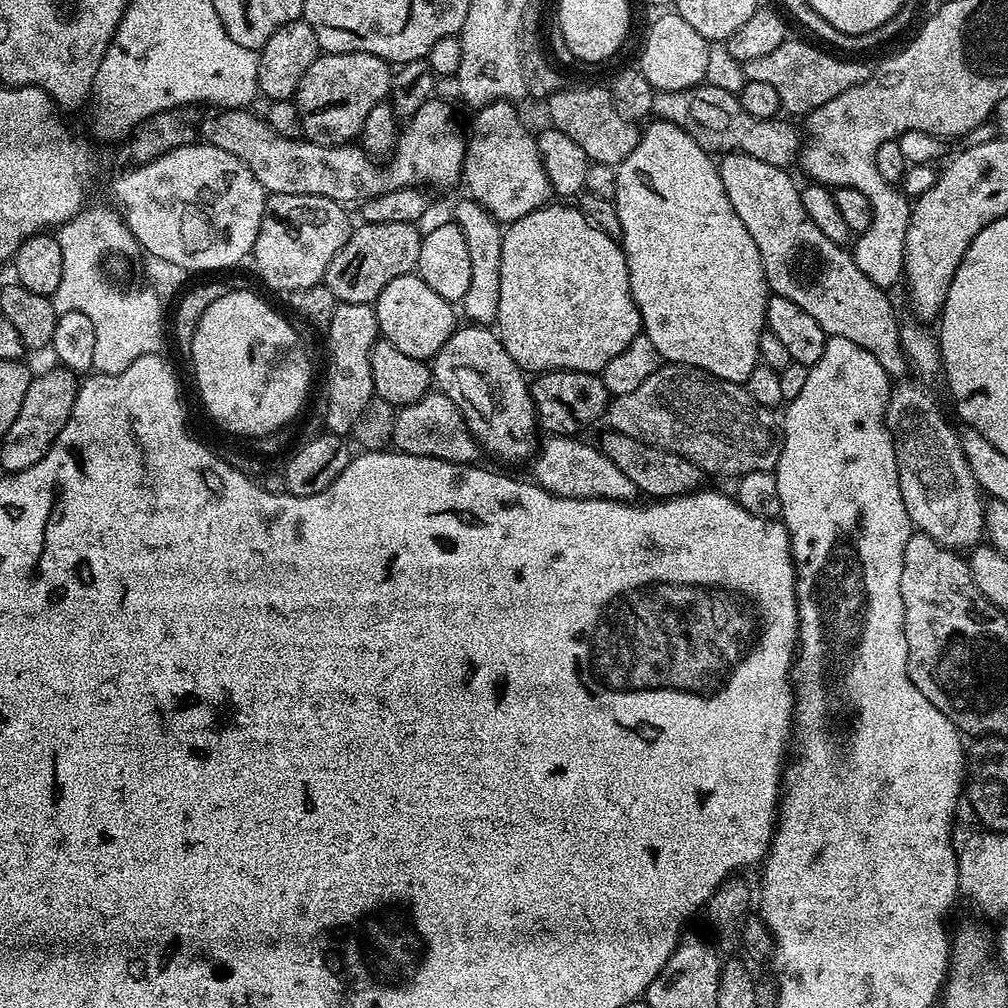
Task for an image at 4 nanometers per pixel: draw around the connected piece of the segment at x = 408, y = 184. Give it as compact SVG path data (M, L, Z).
M439 98L427 100L413 116L403 121L402 127L396 133L395 147L387 157L388 165L381 172L372 172L373 157L355 143L314 144L303 138L283 136L269 126L263 115L255 116L252 110L223 109L218 114L210 119L207 117L201 123L200 132L203 139L215 148L226 150L244 163L250 170L250 174L254 174L256 181L268 194L306 194L341 202L349 202L348 200L360 202L367 197L380 196L384 192L393 192L399 188L423 189L425 186L429 189L452 188L455 184L459 185L462 180L466 132L463 127L460 129L451 106Z

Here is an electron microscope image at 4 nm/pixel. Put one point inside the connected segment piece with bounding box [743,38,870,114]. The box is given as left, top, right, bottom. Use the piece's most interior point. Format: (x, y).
(806, 77)

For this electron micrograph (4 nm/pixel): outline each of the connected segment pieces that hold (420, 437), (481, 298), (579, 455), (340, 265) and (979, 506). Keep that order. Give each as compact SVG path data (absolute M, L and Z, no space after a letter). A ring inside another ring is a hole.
M430 390L418 402L405 404L397 411L391 447L398 452L414 454L415 456L429 456L455 464L476 464L479 461L479 456L482 456L482 449L476 443L476 437L466 426L458 406L454 406L454 402L450 402L450 398L446 398L443 392L439 390Z
M471 198L463 199L457 202L451 216L462 230L462 238L466 238L466 250L470 254L470 287L462 301L462 316L471 323L492 326L498 318L498 298L502 294L502 225L479 202Z
M576 436L543 437L538 451L531 457L531 479L546 489L552 496L574 498L575 500L623 500L632 502L637 499L638 491L634 482L610 462L595 447L583 444Z
M382 222L353 227L348 241L334 254L322 283L342 304L372 304L394 278L416 272L422 232L416 224Z
M904 378L895 385L888 398L888 409L882 418L888 425L888 435L894 442L896 451L896 482L902 490L904 514L919 531L934 538L943 548L953 550L971 550L985 539L984 513L986 500L980 487L976 485L974 474L970 474L970 466L966 462L966 454L962 454L960 433L948 425L948 416L940 405L940 400L924 384L916 380Z

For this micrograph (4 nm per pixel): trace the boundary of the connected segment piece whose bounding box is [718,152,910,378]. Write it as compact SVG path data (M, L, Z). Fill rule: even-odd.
M730 152L721 155L718 160L722 186L726 190L726 198L730 206L734 206L734 214L742 218L742 226L750 230L750 238L754 238L754 248L762 258L762 270L769 289L782 298L790 298L794 306L802 306L818 326L822 326L825 336L850 338L858 346L872 355L872 359L880 363L881 368L888 371L889 377L900 378L909 371L910 365L900 341L901 321L896 321L896 312L892 309L892 300L885 289L878 287L862 270L858 270L855 255L847 247L830 242L814 222L810 222L810 214L802 206L800 188L787 175L785 169L770 166L770 162L762 162L759 158L750 158L750 154Z

